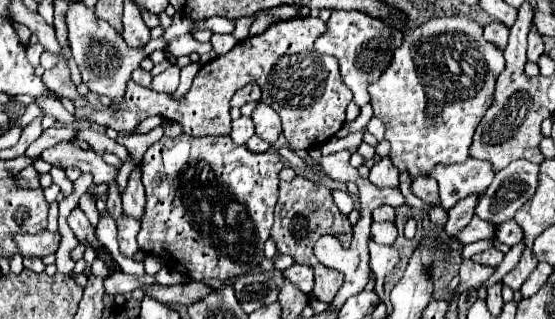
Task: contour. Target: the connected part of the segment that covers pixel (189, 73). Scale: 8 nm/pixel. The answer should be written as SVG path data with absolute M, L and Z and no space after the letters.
M190 63L190 65L182 67L182 81L180 81L180 89L178 89L174 95L170 95L174 101L182 99L182 97L188 93L188 89L190 89L190 85L192 85L192 79L196 77L196 73L198 73L198 71L200 71L200 63Z

